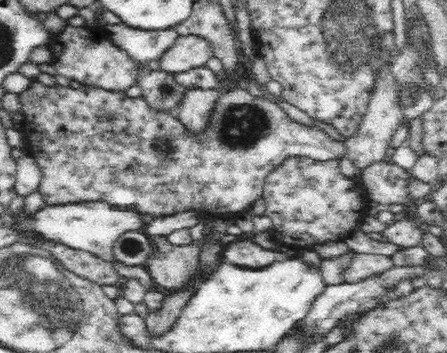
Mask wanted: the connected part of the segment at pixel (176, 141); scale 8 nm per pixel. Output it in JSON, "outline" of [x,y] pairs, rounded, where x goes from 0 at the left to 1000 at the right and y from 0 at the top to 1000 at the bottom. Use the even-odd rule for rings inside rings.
{"outline":[[[87,229],[74,232],[74,249],[56,255],[51,266],[43,266],[45,292],[49,295],[47,317],[60,343],[60,363],[74,380],[65,391],[65,419],[69,419],[69,442],[78,442],[85,467],[94,482],[94,513],[89,516],[85,541],[105,581],[145,581],[152,575],[181,575],[181,572],[230,572],[248,584],[257,584],[262,595],[273,601],[306,601],[311,606],[338,606],[342,618],[367,612],[383,612],[405,601],[438,601],[447,609],[485,606],[488,623],[512,615],[515,606],[526,606],[528,620],[535,606],[555,603],[557,589],[570,569],[586,561],[591,510],[597,510],[597,493],[606,482],[615,482],[638,448],[647,442],[689,442],[709,456],[734,456],[756,450],[758,445],[774,442],[774,411],[763,397],[745,397],[732,374],[669,351],[653,340],[626,300],[613,289],[609,275],[575,278],[562,272],[555,255],[539,255],[523,246],[494,249],[494,266],[485,292],[472,314],[470,340],[463,360],[445,377],[427,377],[400,334],[391,326],[389,314],[356,314],[338,306],[338,297],[315,278],[289,278],[280,258],[246,261],[230,249],[208,244],[186,244],[179,252],[166,255],[157,246],[141,246],[123,241],[121,246],[105,246]],[[168,317],[168,357],[163,363],[145,363],[136,357],[136,346],[119,351],[119,334],[132,334],[128,323],[141,323],[145,334],[163,334],[154,323]]]}

